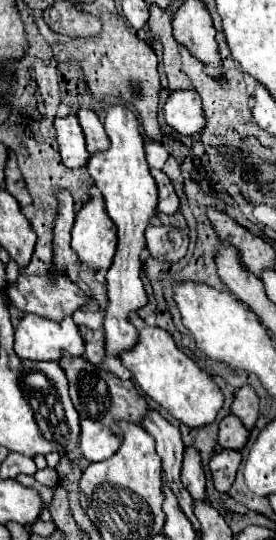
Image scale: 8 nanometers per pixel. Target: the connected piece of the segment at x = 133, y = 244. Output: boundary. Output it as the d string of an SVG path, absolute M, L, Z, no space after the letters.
M110 106L106 108L104 120L106 134L110 136L110 148L106 152L92 154L88 160L88 172L96 182L98 190L104 196L108 216L114 220L118 228L118 250L112 266L106 274L108 288L108 308L104 310L104 334L106 334L106 354L118 358L122 352L132 350L138 342L138 330L128 324L128 314L144 308L148 304L148 294L142 284L142 260L140 252L146 246L144 230L150 224L150 218L156 214L158 190L156 182L148 170L144 140L140 134L140 122L136 114L126 106Z

